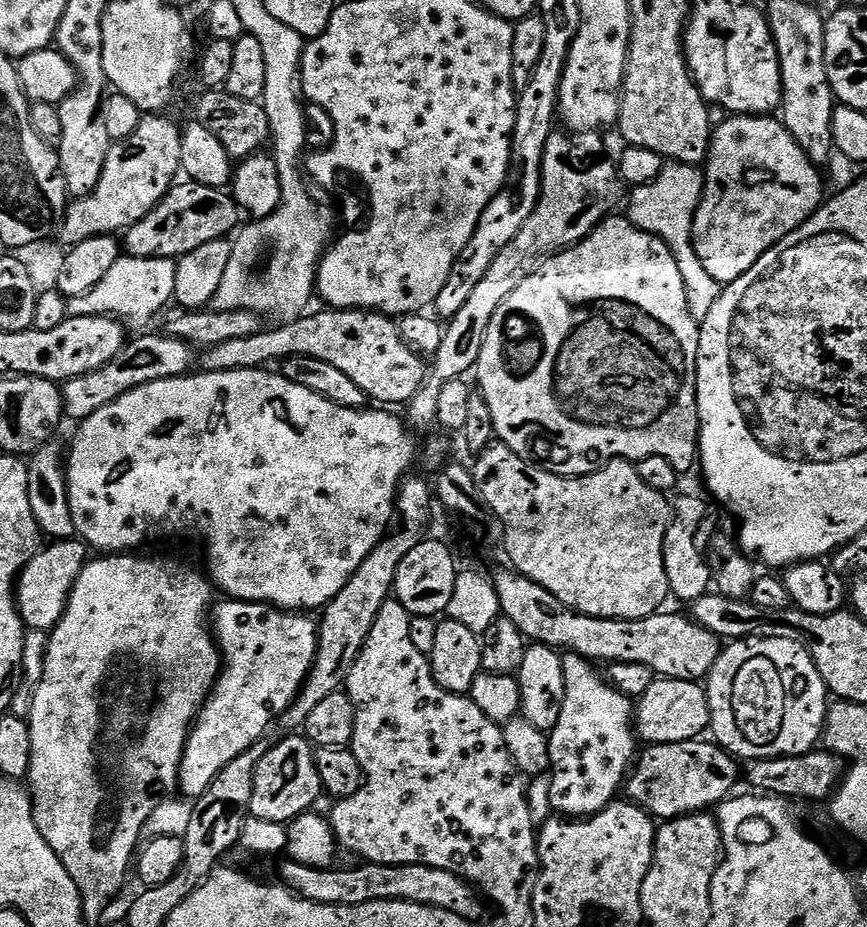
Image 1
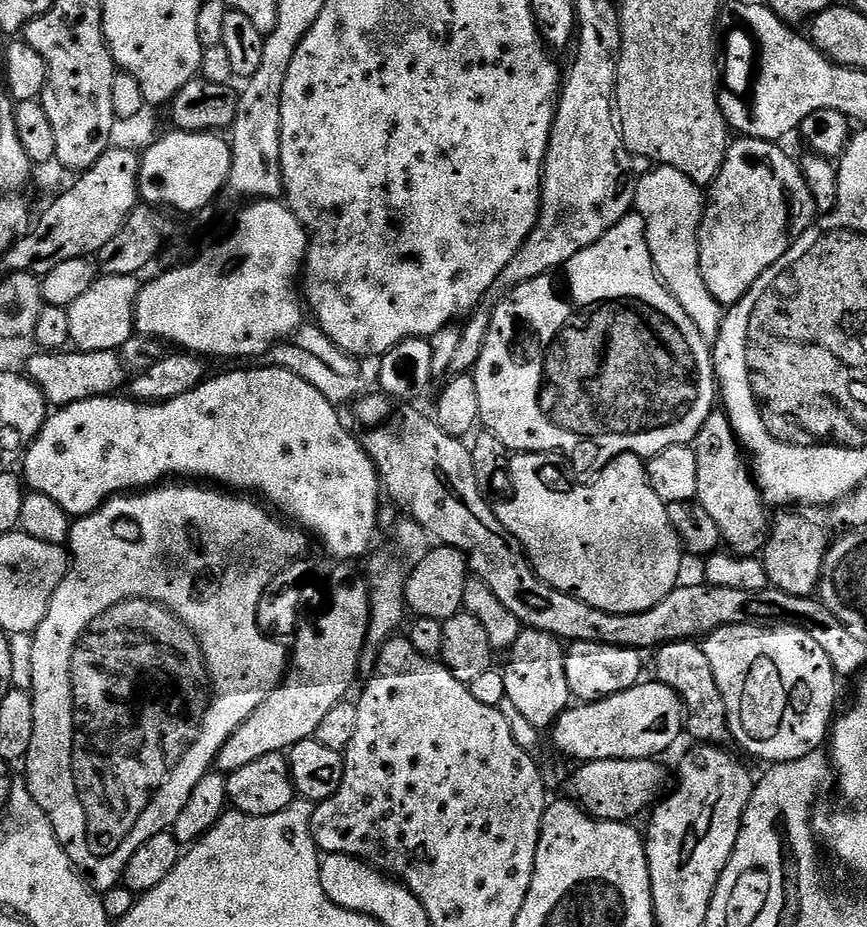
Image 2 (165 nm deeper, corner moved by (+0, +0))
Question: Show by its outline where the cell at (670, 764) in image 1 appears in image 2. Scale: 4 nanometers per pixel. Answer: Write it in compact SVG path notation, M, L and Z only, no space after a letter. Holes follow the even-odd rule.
M589 760L581 763L572 776L575 799L581 808L598 820L631 821L639 812L647 813L661 799L664 768L650 760Z

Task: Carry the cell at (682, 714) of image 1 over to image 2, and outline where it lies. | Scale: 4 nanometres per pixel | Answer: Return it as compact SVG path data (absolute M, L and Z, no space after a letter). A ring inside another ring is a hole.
M641 682L630 690L614 694L605 700L596 700L592 704L583 702L570 706L559 716L550 729L552 740L560 752L573 756L576 762L589 760L650 760L660 755L685 731L684 706L680 695L670 686L659 682Z

